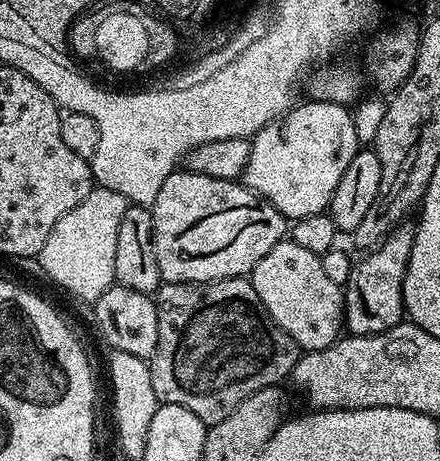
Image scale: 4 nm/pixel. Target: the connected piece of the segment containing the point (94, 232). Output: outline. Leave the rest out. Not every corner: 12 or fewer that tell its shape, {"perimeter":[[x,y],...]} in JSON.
{"perimeter":[[94,187],[54,223],[38,262],[88,303],[115,282],[129,204]]}

